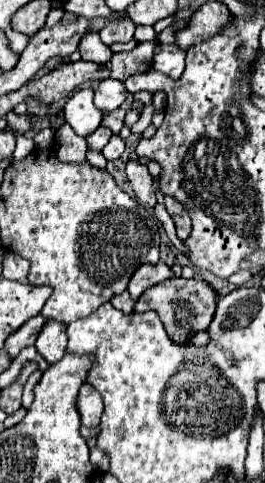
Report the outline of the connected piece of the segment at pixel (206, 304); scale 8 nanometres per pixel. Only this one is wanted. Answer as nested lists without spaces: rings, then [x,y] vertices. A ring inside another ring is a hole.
[[[171,277],[163,283],[157,283],[155,287],[147,289],[139,301],[135,303],[135,311],[157,311],[163,319],[163,325],[167,327],[167,333],[177,343],[187,343],[187,337],[195,331],[205,331],[207,325],[213,319],[213,313],[217,309],[217,295],[215,289],[201,279],[183,279],[183,277]]]

